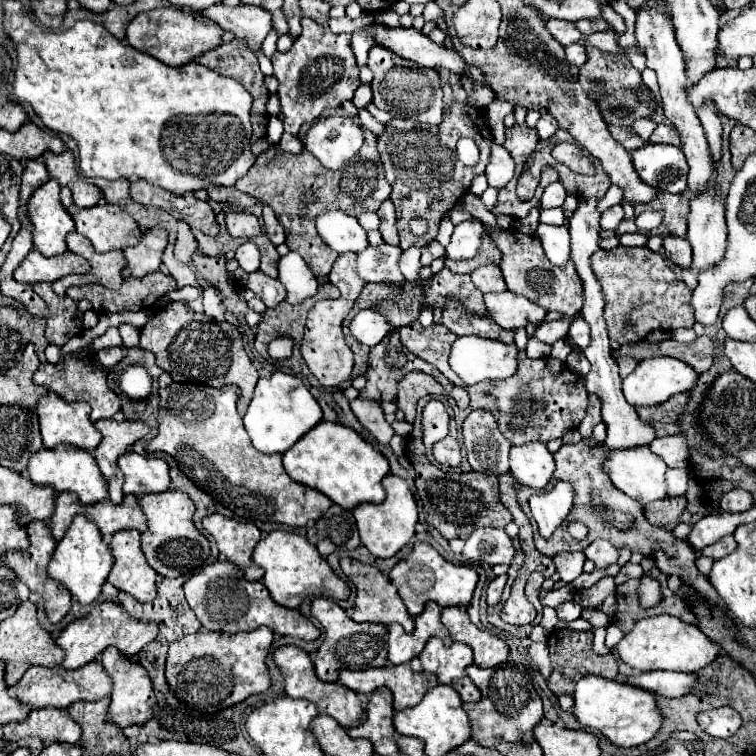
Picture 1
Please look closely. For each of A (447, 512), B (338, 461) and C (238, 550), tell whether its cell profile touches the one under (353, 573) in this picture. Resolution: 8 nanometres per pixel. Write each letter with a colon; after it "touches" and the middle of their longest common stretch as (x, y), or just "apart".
A: apart
B: apart
C: apart

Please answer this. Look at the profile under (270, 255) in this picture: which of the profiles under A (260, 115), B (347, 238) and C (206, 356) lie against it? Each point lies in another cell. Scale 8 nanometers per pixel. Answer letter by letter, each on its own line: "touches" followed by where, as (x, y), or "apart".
A: apart
B: apart
C: apart

